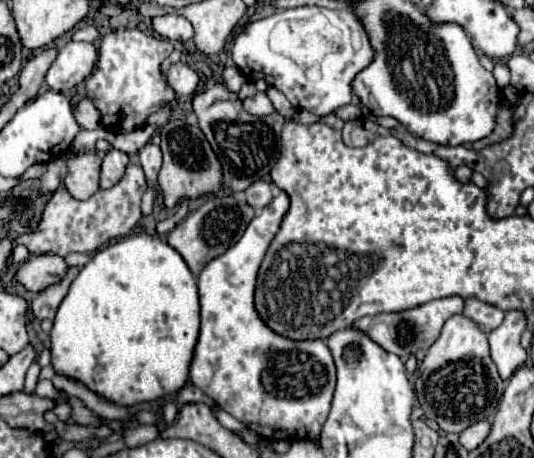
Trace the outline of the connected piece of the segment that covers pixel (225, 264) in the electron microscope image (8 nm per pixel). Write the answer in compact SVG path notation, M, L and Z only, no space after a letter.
M280 191L270 205L266 205L246 227L238 243L234 243L224 255L218 255L210 261L198 275L198 293L200 293L200 333L194 347L194 357L190 363L190 381L212 397L220 409L228 411L232 417L242 421L246 427L256 431L260 437L274 439L312 439L320 437L322 425L326 423L330 401L336 385L336 367L332 361L330 349L324 341L290 341L282 335L270 331L254 309L254 287L258 267L262 257L280 229L284 215L290 209L288 193Z

